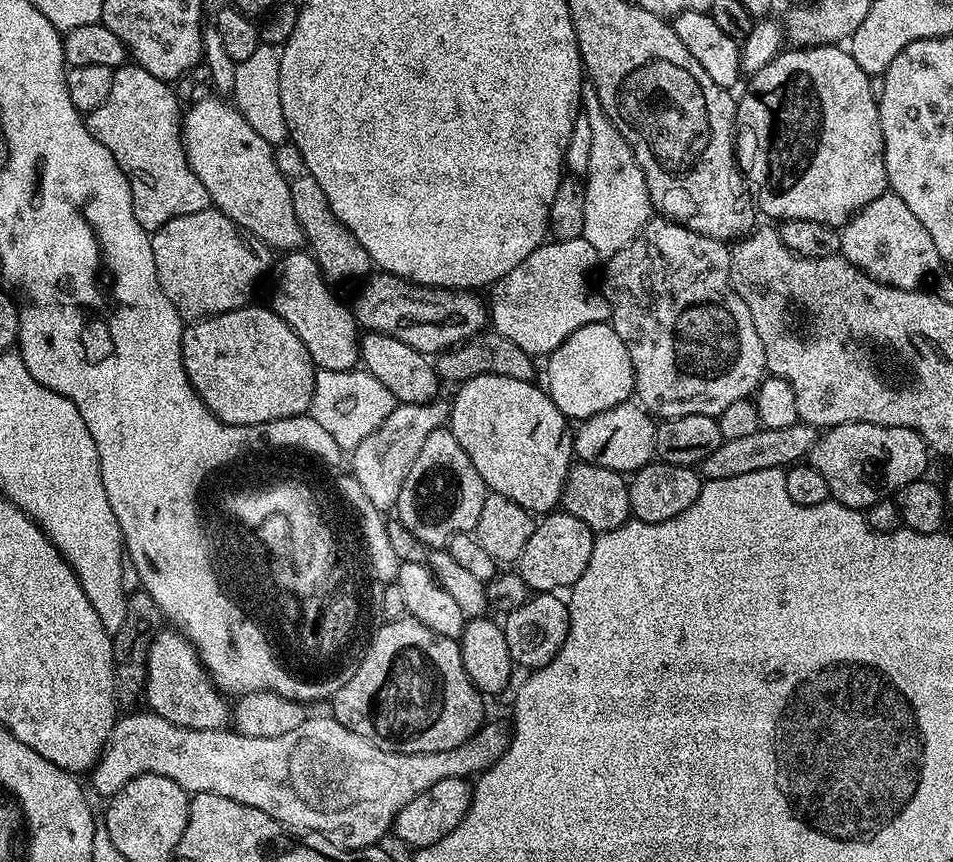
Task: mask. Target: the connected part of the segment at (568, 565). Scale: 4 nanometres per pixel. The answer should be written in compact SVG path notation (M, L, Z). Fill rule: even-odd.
M553 510L547 513L537 523L534 534L530 534L530 539L527 540L526 546L522 546L522 554L518 561L518 573L525 580L525 586L533 593L559 593L561 590L571 589L572 584L578 582L578 578L582 578L582 574L586 570L586 562L590 562L593 539L594 534L590 530L590 526L586 526L586 522L581 522L578 518L574 518L574 514L563 510Z

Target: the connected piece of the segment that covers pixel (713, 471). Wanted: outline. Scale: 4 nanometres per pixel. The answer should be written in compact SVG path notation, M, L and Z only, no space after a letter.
M797 422L781 428L759 427L754 434L745 434L742 438L724 439L698 466L698 471L704 480L717 480L718 478L738 478L738 474L751 472L771 472L784 470L795 466L811 453L818 439L818 429L813 424Z

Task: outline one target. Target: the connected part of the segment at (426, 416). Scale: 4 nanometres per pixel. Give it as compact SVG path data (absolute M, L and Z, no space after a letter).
M437 398L430 404L397 403L390 413L356 448L351 449L352 468L350 475L356 479L357 489L370 498L370 502L382 513L395 509L398 494L402 490L402 482L406 482L406 474L410 474L410 466L414 466L414 458L418 458L418 450L422 450L426 438L434 434L434 430L445 427L450 420L450 404L447 399Z

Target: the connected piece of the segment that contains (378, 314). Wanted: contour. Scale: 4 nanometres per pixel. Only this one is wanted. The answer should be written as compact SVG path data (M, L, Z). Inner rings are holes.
M381 271L369 275L360 286L360 293L350 300L352 315L356 317L357 325L369 332L390 334L390 338L398 338L398 342L406 342L406 346L414 346L414 350L425 354L444 353L457 344L483 333L490 320L485 301L479 300L476 297L479 295L472 290L428 288L425 284L412 284L399 276L391 276L388 272Z

